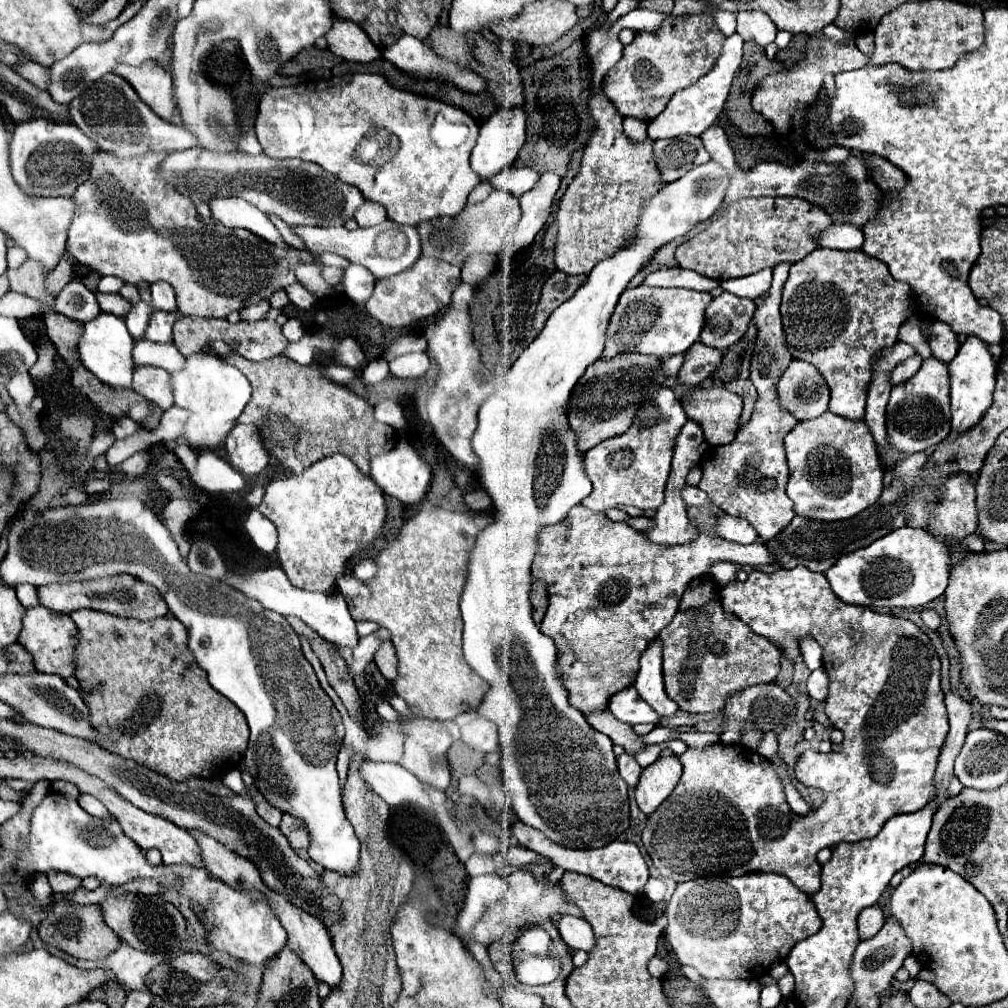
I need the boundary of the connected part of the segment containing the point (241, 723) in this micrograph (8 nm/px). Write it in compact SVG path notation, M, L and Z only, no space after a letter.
M79 609L79 611L73 611L71 613L71 619L77 623L77 629L79 629L79 647L75 651L77 659L75 659L75 665L77 665L77 679L81 683L81 689L85 693L85 703L91 711L91 723L93 727L99 731L101 735L101 741L97 739L97 743L101 747L105 747L107 751L113 751L121 757L129 757L145 767L151 767L153 771L157 773L163 773L167 775L169 779L173 781L185 781L187 777L191 775L201 775L205 771L203 777L211 777L211 779L221 779L225 775L225 749L227 749L227 771L233 769L233 759L235 759L235 767L239 765L241 761L241 755L245 755L245 749L247 749L247 741L249 741L249 727L247 727L247 721L243 717L243 713L227 699L223 697L219 691L215 691L209 681L207 681L207 673L195 663L193 655L187 653L187 631L183 627L183 623L179 623L173 615L165 615L165 617L159 617L159 619L151 619L151 621L137 621L137 619L123 619L123 617L115 617L115 615L109 615L109 613L101 613L101 611L95 611L95 609Z

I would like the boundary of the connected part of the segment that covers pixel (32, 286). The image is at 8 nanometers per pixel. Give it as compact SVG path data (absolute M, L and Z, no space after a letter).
M27 259L21 267L9 269L7 277L11 281L11 291L26 295L32 291L32 298L52 305L55 299L49 296L51 293L45 289L45 281L47 281L49 273L51 271L43 271L43 267L39 267L39 263L33 263L31 259Z

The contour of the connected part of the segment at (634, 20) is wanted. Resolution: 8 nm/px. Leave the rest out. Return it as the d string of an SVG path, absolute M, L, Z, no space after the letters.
M635 9L627 15L623 15L621 19L615 21L615 25L611 27L611 31L621 31L621 29L633 29L635 33L641 33L641 31L655 31L663 25L663 21L667 19L669 15L661 13L661 11L653 11L653 9Z

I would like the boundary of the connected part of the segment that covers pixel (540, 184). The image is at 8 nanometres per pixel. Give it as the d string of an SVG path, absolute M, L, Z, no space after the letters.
M543 173L541 179L537 181L537 185L531 191L527 191L519 197L523 217L513 231L515 235L511 237L511 243L517 249L529 247L533 243L535 235L547 223L547 219L551 215L551 209L553 209L553 197L559 189L559 183L561 183L559 175Z

